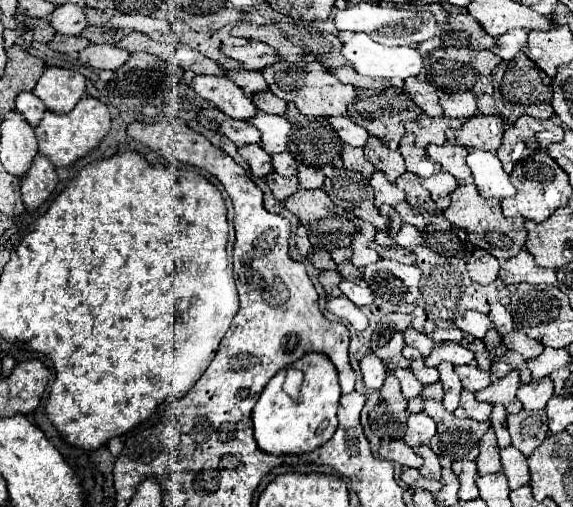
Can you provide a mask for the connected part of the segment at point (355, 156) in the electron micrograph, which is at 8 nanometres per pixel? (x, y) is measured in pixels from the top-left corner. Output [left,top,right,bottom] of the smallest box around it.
[342,145,374,179]

